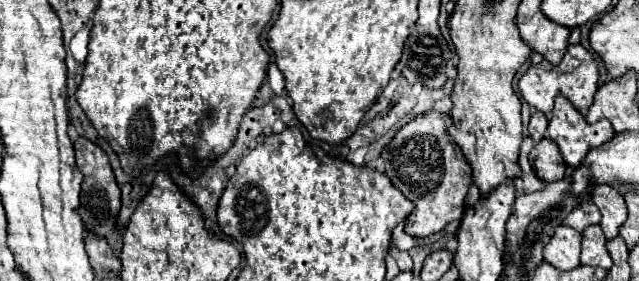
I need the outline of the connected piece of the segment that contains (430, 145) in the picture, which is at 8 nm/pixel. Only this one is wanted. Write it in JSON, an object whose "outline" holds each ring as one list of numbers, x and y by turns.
{"outline":[[438,111,422,113,422,115,414,117,410,123,406,123,380,153,380,157,386,163,386,167,384,167,386,177,392,181,394,187,398,187,402,191,402,195,406,195,406,199,410,199,414,203,414,213,408,217,408,223,404,227,404,231,412,237,428,237,432,233,438,233,450,221,456,221,464,215,464,197,472,183,472,169,470,169,468,161,464,159,460,147,450,139,450,135,448,135,450,125,452,125,452,119,444,113,438,113]]}

